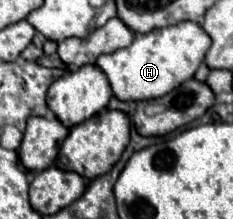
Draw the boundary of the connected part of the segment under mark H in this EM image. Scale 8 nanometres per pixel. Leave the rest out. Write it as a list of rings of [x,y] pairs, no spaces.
[[[194,22],[154,28],[150,34],[138,34],[136,40],[114,54],[100,56],[96,66],[106,74],[112,92],[118,100],[140,102],[160,98],[194,76],[210,48],[210,36]]]

